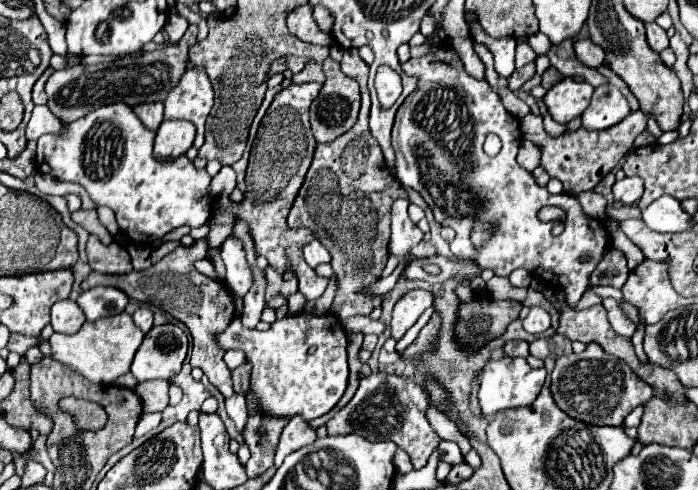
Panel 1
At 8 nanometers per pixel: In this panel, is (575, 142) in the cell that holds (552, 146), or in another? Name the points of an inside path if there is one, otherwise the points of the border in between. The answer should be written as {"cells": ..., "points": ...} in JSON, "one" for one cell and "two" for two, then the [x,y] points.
{"cells":"one","points":[[573,150]]}

